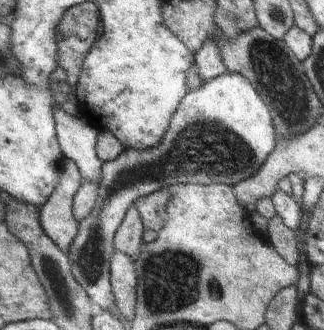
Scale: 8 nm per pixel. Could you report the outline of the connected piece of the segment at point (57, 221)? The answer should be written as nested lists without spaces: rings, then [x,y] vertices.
[[[66,160],[62,166],[59,183],[39,208],[39,215],[43,231],[64,254],[68,254],[79,223],[74,216],[74,195],[83,179],[73,160]]]

